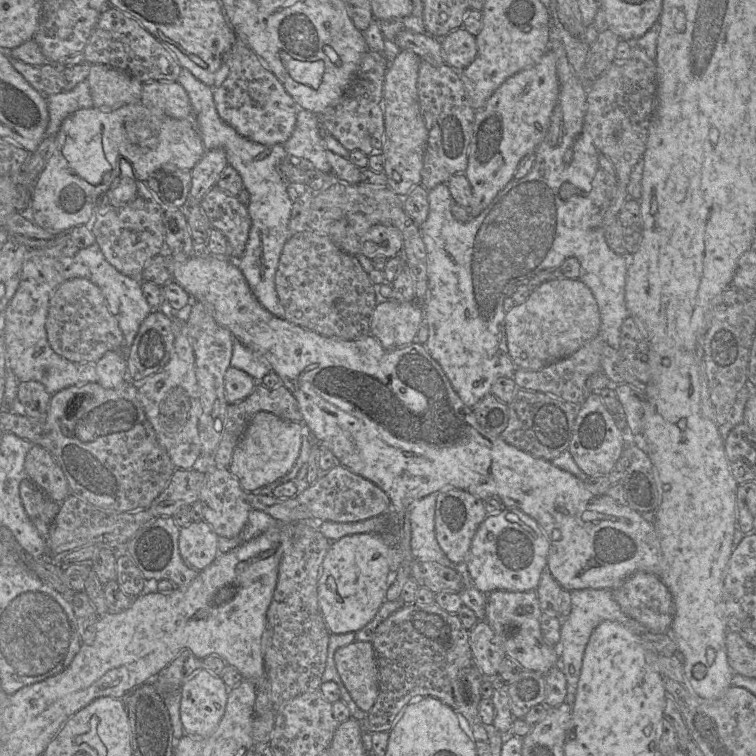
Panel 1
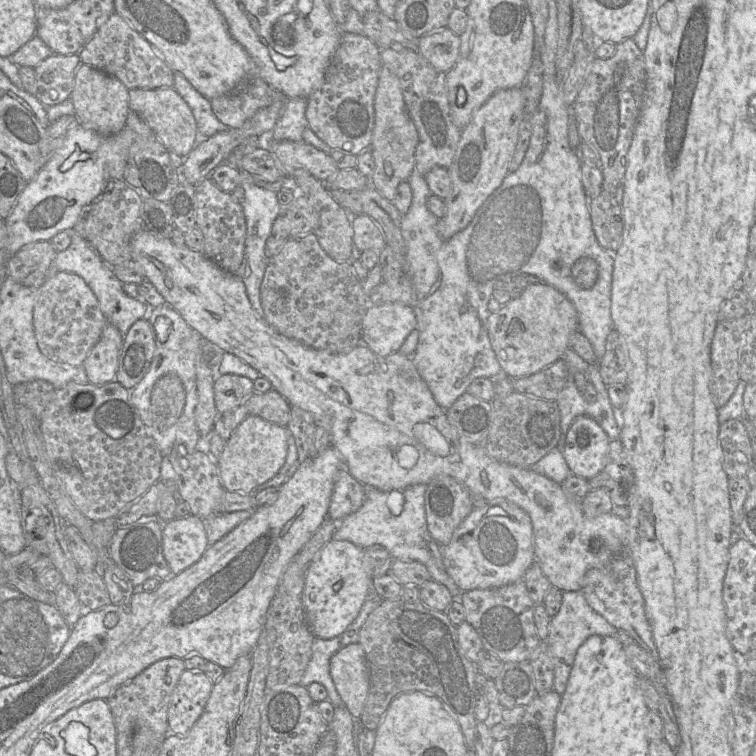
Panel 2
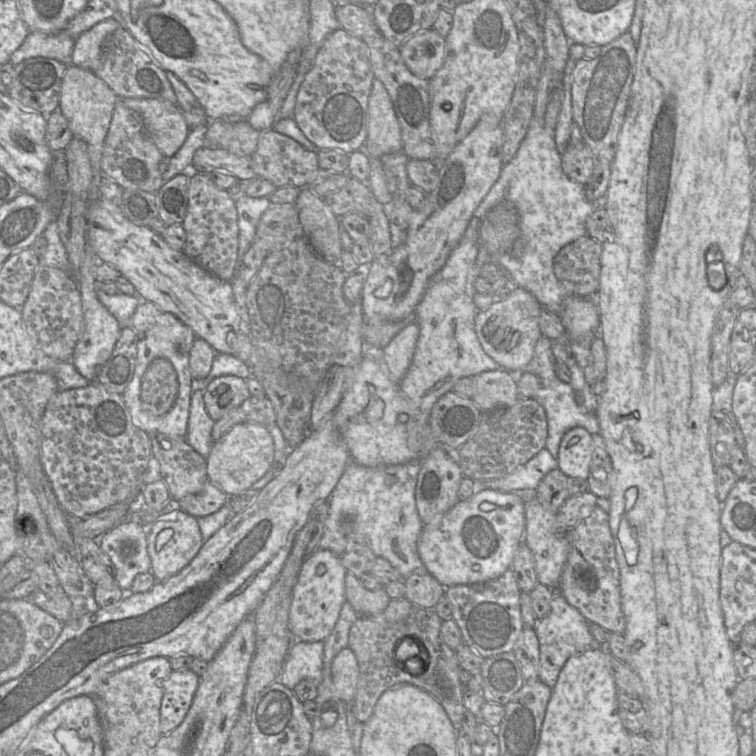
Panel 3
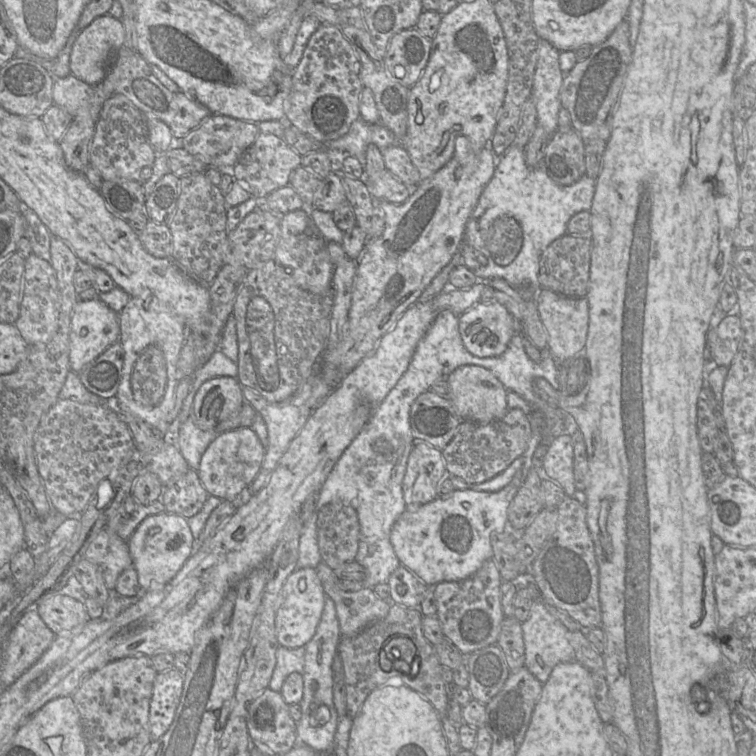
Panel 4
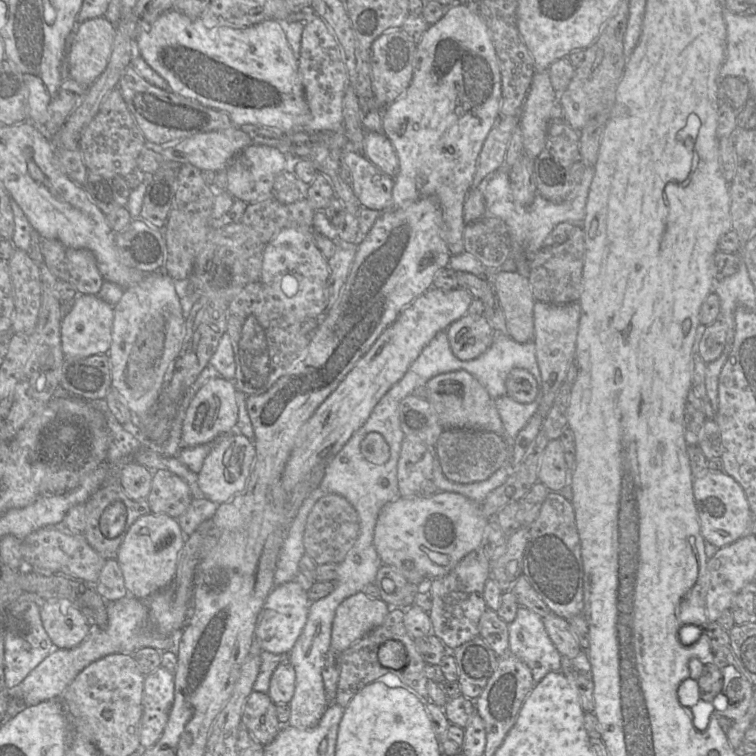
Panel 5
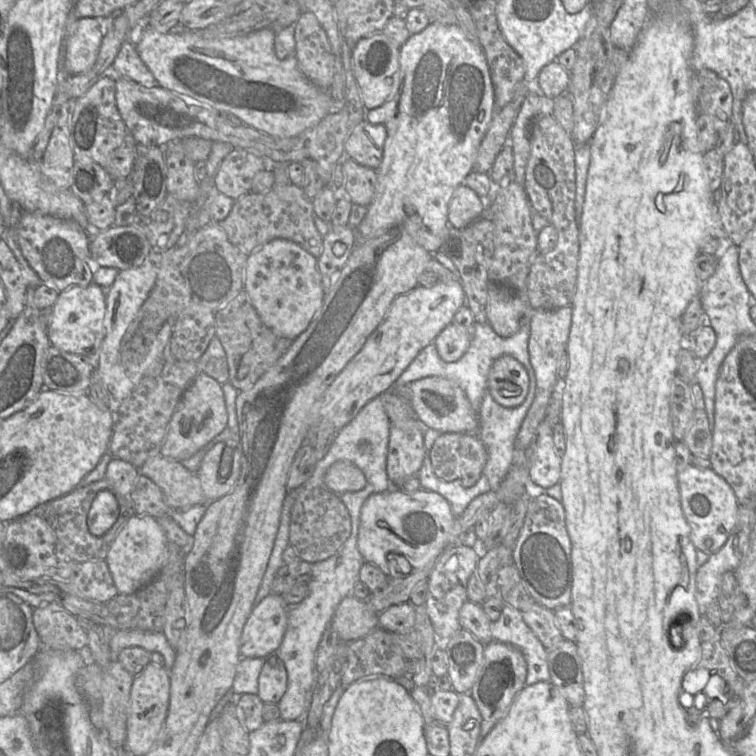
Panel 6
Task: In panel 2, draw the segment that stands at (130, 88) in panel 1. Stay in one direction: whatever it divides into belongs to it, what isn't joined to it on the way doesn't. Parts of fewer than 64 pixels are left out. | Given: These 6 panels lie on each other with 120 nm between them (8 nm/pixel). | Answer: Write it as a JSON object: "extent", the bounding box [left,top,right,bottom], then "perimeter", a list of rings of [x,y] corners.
{"extent":[70,64,129,135],"perimeter":[[[81,64],[75,74],[70,99],[78,122],[102,135],[119,133],[125,126],[129,108],[129,89],[117,78],[92,66]]]}

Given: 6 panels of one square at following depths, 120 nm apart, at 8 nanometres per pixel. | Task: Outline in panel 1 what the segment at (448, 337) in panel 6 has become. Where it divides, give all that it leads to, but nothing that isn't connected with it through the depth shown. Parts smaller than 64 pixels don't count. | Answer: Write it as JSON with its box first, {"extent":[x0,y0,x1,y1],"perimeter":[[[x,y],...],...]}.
{"extent":[504,279,599,371],"perimeter":[[[556,279],[532,290],[528,299],[506,312],[504,329],[509,355],[518,370],[538,371],[578,351],[599,335],[597,302],[579,279]]]}

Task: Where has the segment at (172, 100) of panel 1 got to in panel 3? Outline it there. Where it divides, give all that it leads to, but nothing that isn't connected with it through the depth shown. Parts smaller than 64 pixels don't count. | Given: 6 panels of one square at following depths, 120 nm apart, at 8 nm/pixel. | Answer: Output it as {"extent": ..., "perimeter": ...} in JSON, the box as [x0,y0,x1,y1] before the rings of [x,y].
{"extent":[119,98,189,158],"perimeter":[[[119,98],[143,121],[147,132],[165,158],[172,157],[189,135],[180,108],[169,101],[159,99]]]}

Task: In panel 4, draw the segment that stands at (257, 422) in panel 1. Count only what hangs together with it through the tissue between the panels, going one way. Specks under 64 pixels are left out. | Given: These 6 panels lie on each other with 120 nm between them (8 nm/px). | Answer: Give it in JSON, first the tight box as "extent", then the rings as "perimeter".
{"extent":[197,428,265,501],"perimeter":[[[251,428],[227,431],[209,444],[201,458],[197,473],[210,496],[222,501],[234,500],[243,496],[259,473],[264,454],[265,449]]]}

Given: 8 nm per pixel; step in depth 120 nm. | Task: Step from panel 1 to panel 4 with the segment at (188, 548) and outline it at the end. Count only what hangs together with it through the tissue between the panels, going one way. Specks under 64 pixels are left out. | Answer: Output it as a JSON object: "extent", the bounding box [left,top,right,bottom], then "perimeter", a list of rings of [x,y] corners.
{"extent":[127,512,196,592],"perimeter":[[[163,512],[146,517],[127,541],[142,592],[158,589],[172,580],[196,549],[187,518]]]}

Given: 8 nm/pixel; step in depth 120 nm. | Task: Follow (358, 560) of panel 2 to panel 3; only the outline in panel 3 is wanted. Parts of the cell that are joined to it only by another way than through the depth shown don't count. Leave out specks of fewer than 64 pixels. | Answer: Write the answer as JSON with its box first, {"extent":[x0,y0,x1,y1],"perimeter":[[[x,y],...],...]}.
{"extent":[288,549,346,641],"perimeter":[[[316,549],[304,560],[292,588],[288,613],[288,628],[294,641],[324,641],[331,634],[346,602],[346,575],[339,557],[329,550]]]}

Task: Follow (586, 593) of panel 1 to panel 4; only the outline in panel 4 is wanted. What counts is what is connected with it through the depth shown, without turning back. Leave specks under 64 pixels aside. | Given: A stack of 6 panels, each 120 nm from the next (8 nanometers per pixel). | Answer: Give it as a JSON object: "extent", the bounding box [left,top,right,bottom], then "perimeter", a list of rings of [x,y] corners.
{"extent":[521,601,575,684],"perimeter":[[[542,601],[533,605],[529,618],[521,623],[521,627],[525,646],[525,667],[542,684],[547,682],[555,666],[575,660],[575,651],[567,638],[567,628],[549,613]]]}

